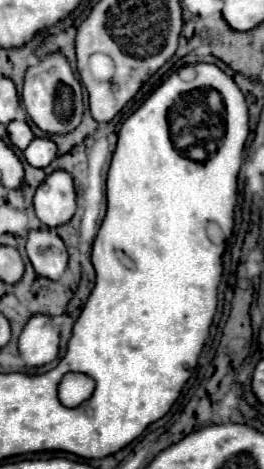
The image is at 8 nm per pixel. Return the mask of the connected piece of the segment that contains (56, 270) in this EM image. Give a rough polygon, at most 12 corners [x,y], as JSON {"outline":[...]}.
{"outline":[[31,230],[27,256],[39,276],[61,280],[67,268],[63,240]]}

